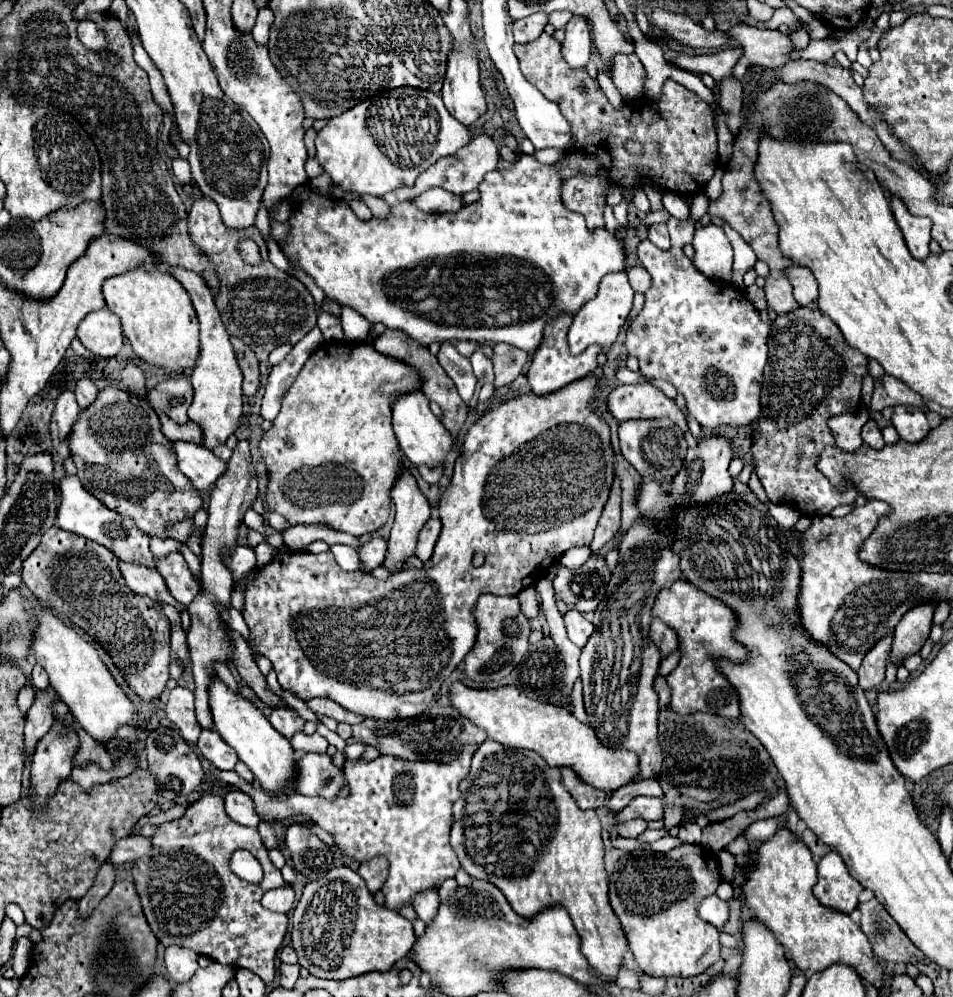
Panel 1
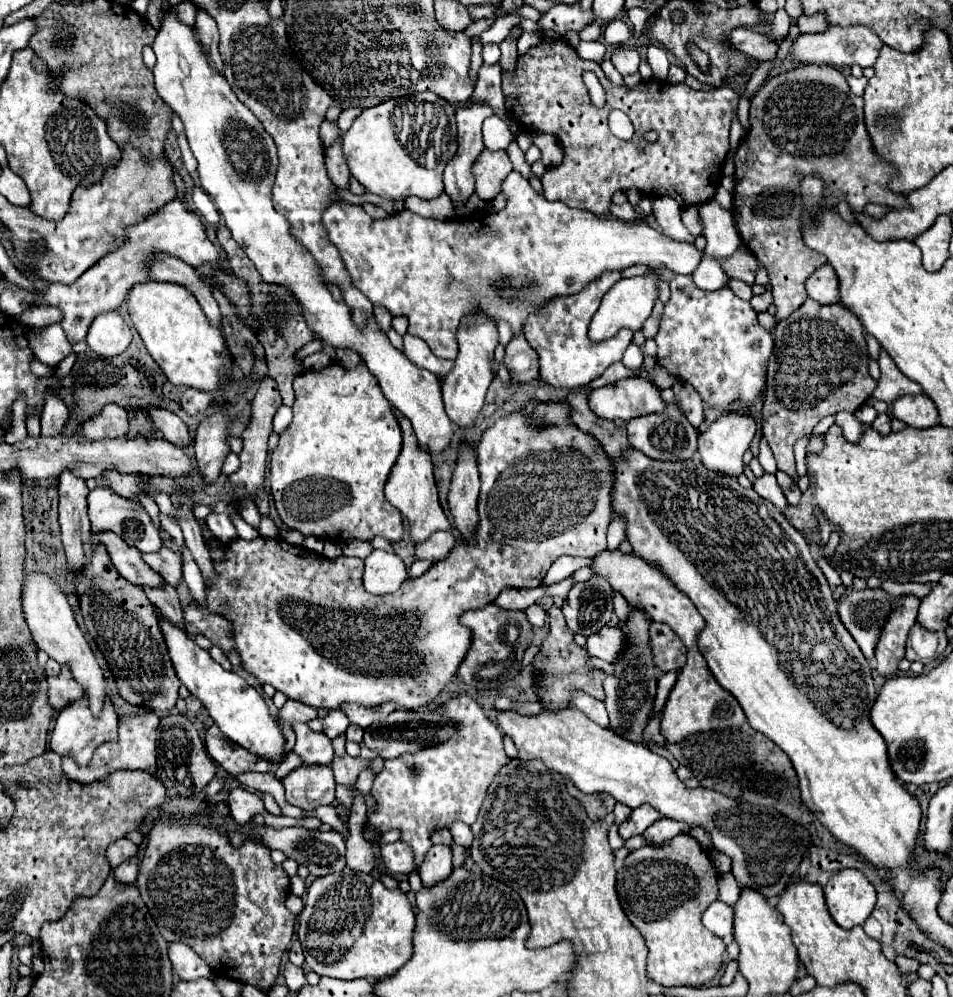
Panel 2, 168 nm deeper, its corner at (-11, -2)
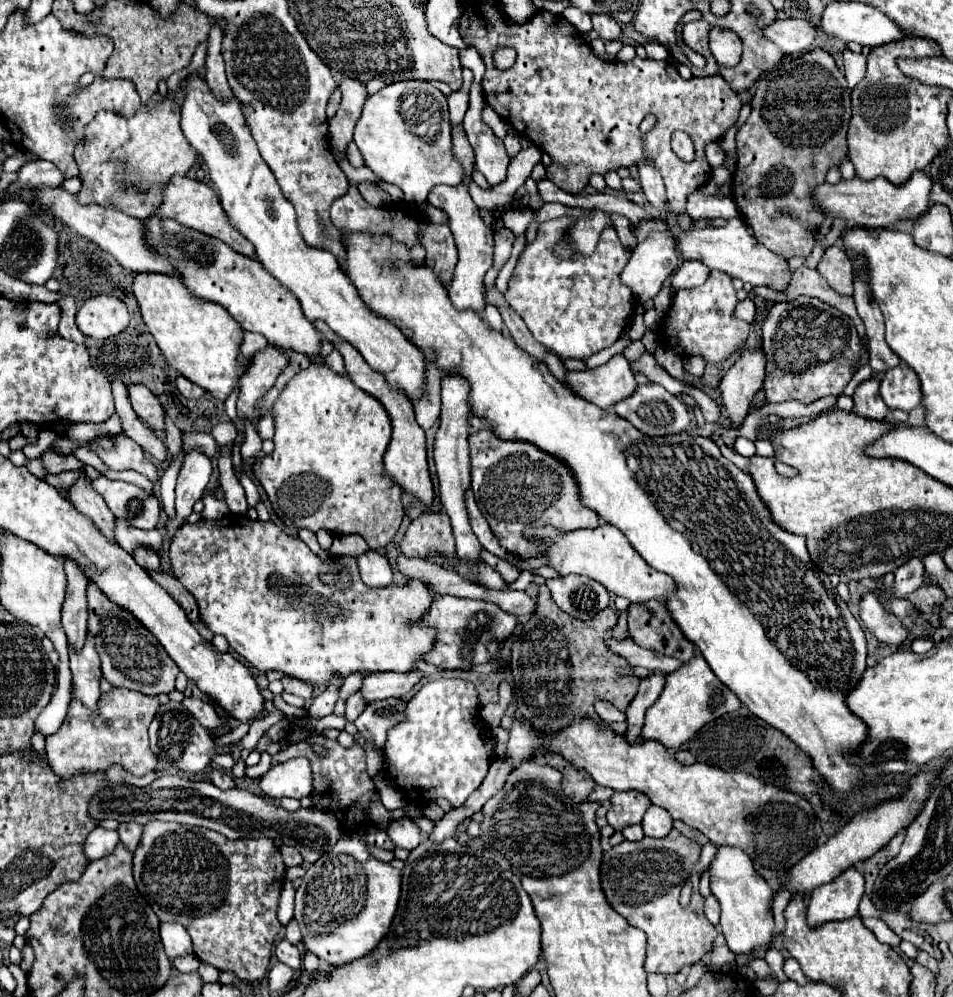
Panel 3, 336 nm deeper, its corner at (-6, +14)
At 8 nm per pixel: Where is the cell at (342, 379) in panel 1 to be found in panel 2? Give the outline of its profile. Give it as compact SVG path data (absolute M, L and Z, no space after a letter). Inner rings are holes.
M333 362L321 370L305 370L299 374L293 382L293 390L293 420L281 432L279 444L269 458L271 494L281 520L303 536L335 542L349 538L369 542L373 536L383 536L389 542L401 540L401 512L383 498L383 486L401 452L401 428L375 376L371 376L361 362L355 368L343 368L339 362Z

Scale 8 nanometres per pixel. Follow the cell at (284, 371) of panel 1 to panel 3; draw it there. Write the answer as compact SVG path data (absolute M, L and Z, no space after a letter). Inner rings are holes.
M270 410L264 418L260 418L260 420L254 424L254 428L256 428L256 432L258 432L258 436L260 436L262 440L270 440L270 438L274 436L274 420L272 420L272 410Z

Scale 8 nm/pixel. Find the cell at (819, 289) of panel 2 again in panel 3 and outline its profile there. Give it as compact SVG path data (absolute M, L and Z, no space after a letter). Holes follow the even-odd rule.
M830 246L820 264L818 264L818 272L828 280L828 284L844 294L844 296L852 296L852 278L854 278L854 268L852 262L846 258L844 250L840 246Z

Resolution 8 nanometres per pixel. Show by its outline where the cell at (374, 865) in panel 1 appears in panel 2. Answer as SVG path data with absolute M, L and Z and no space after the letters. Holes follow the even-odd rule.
M393 842L381 846L381 860L389 874L409 874L413 872L413 854L405 842Z

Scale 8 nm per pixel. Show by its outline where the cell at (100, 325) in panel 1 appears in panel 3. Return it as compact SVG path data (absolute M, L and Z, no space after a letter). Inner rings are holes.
M110 296L88 298L76 314L80 332L94 340L106 340L120 334L128 326L128 310L122 300Z

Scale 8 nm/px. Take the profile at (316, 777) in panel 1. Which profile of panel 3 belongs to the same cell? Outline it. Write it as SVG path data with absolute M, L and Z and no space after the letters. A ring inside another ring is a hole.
M292 758L282 764L274 764L262 778L260 790L264 796L274 800L280 798L304 798L310 796L312 790L312 774L310 774L308 758Z

